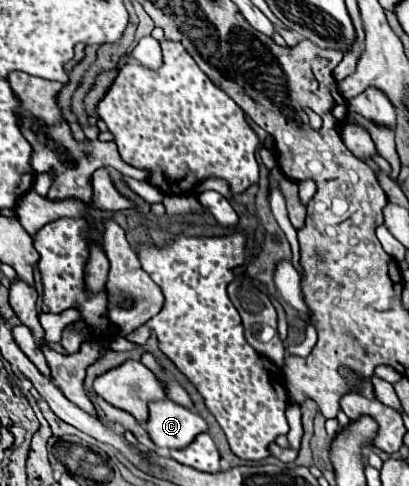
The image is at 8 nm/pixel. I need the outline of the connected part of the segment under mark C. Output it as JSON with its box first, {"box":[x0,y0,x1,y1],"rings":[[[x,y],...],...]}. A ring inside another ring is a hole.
{"box":[145,400,207,450],"rings":[[[163,400],[149,404],[149,418],[145,422],[145,430],[155,442],[155,446],[173,450],[189,446],[197,434],[207,432],[207,422],[199,414],[171,400]]]}

